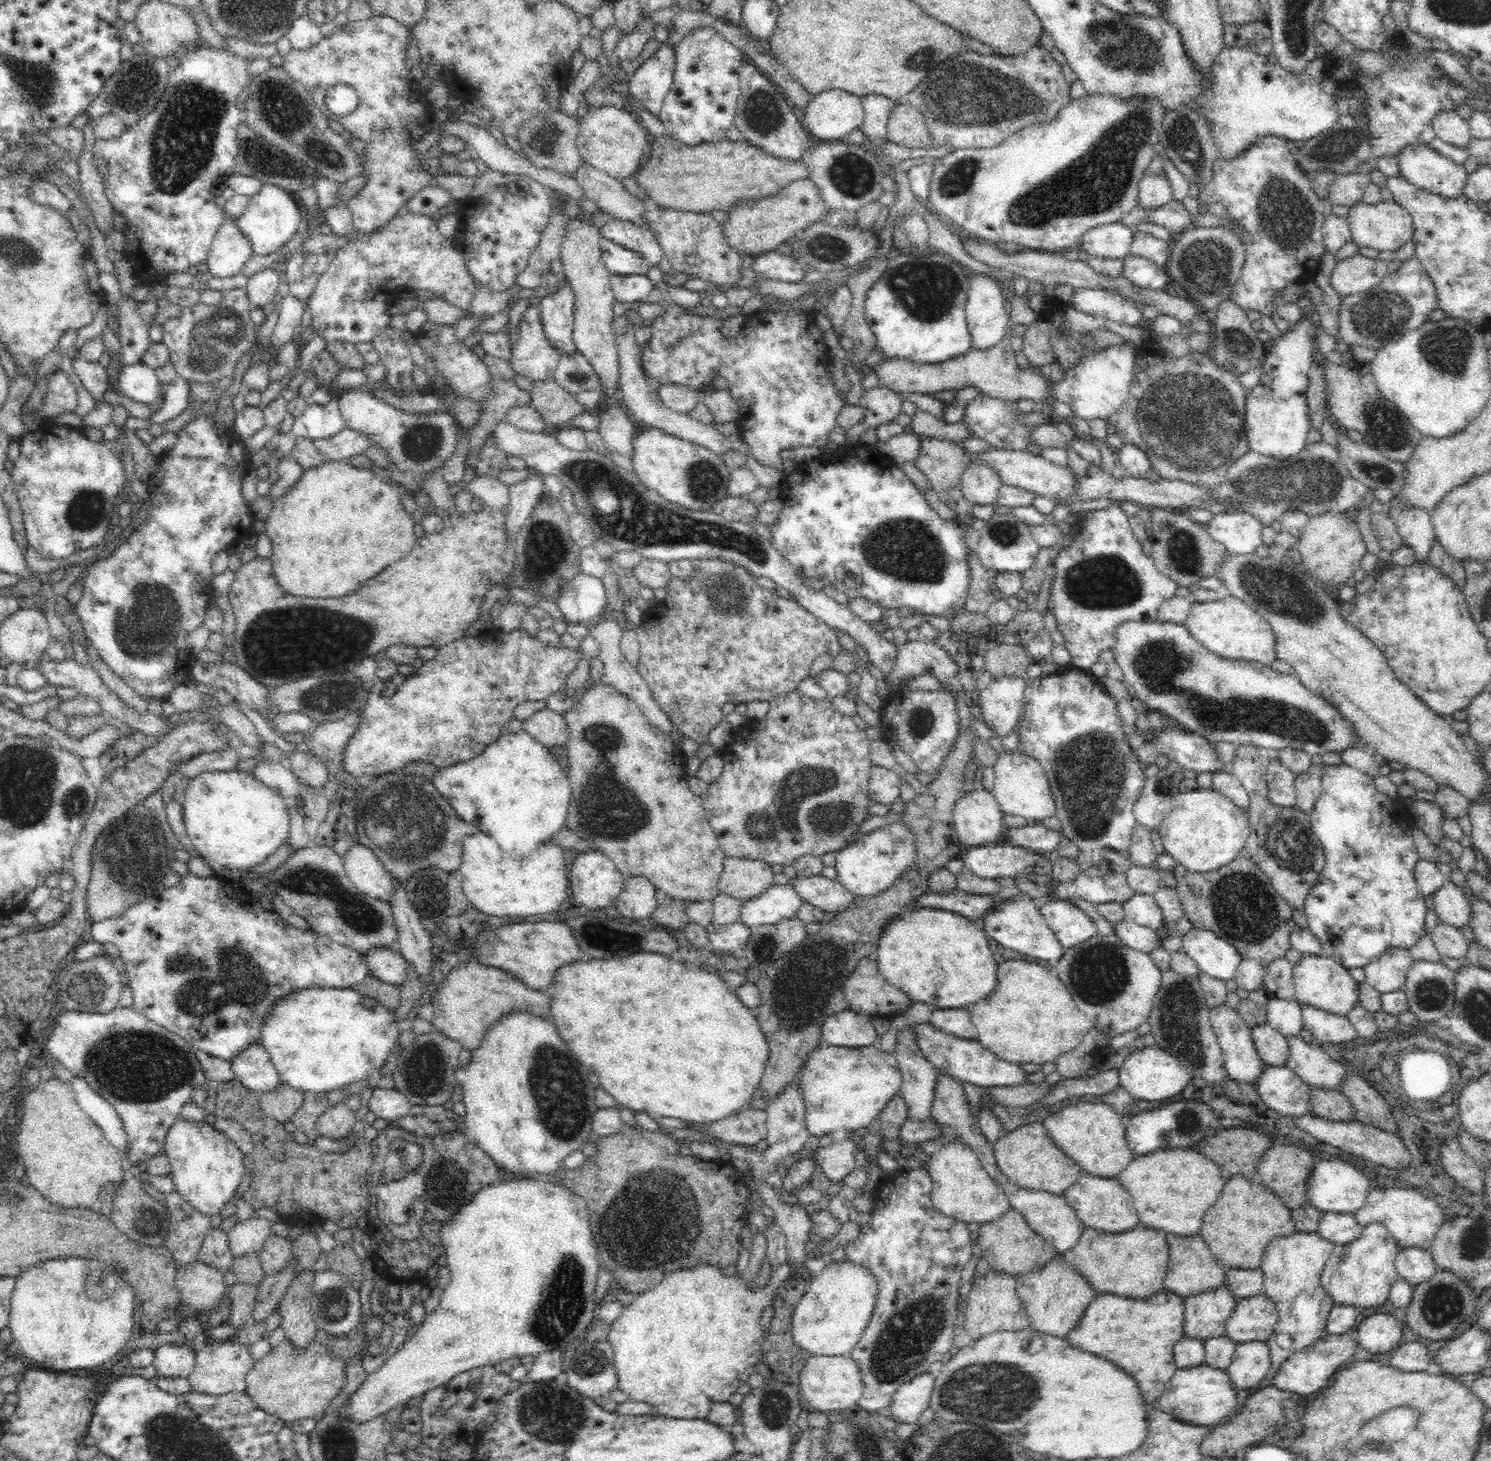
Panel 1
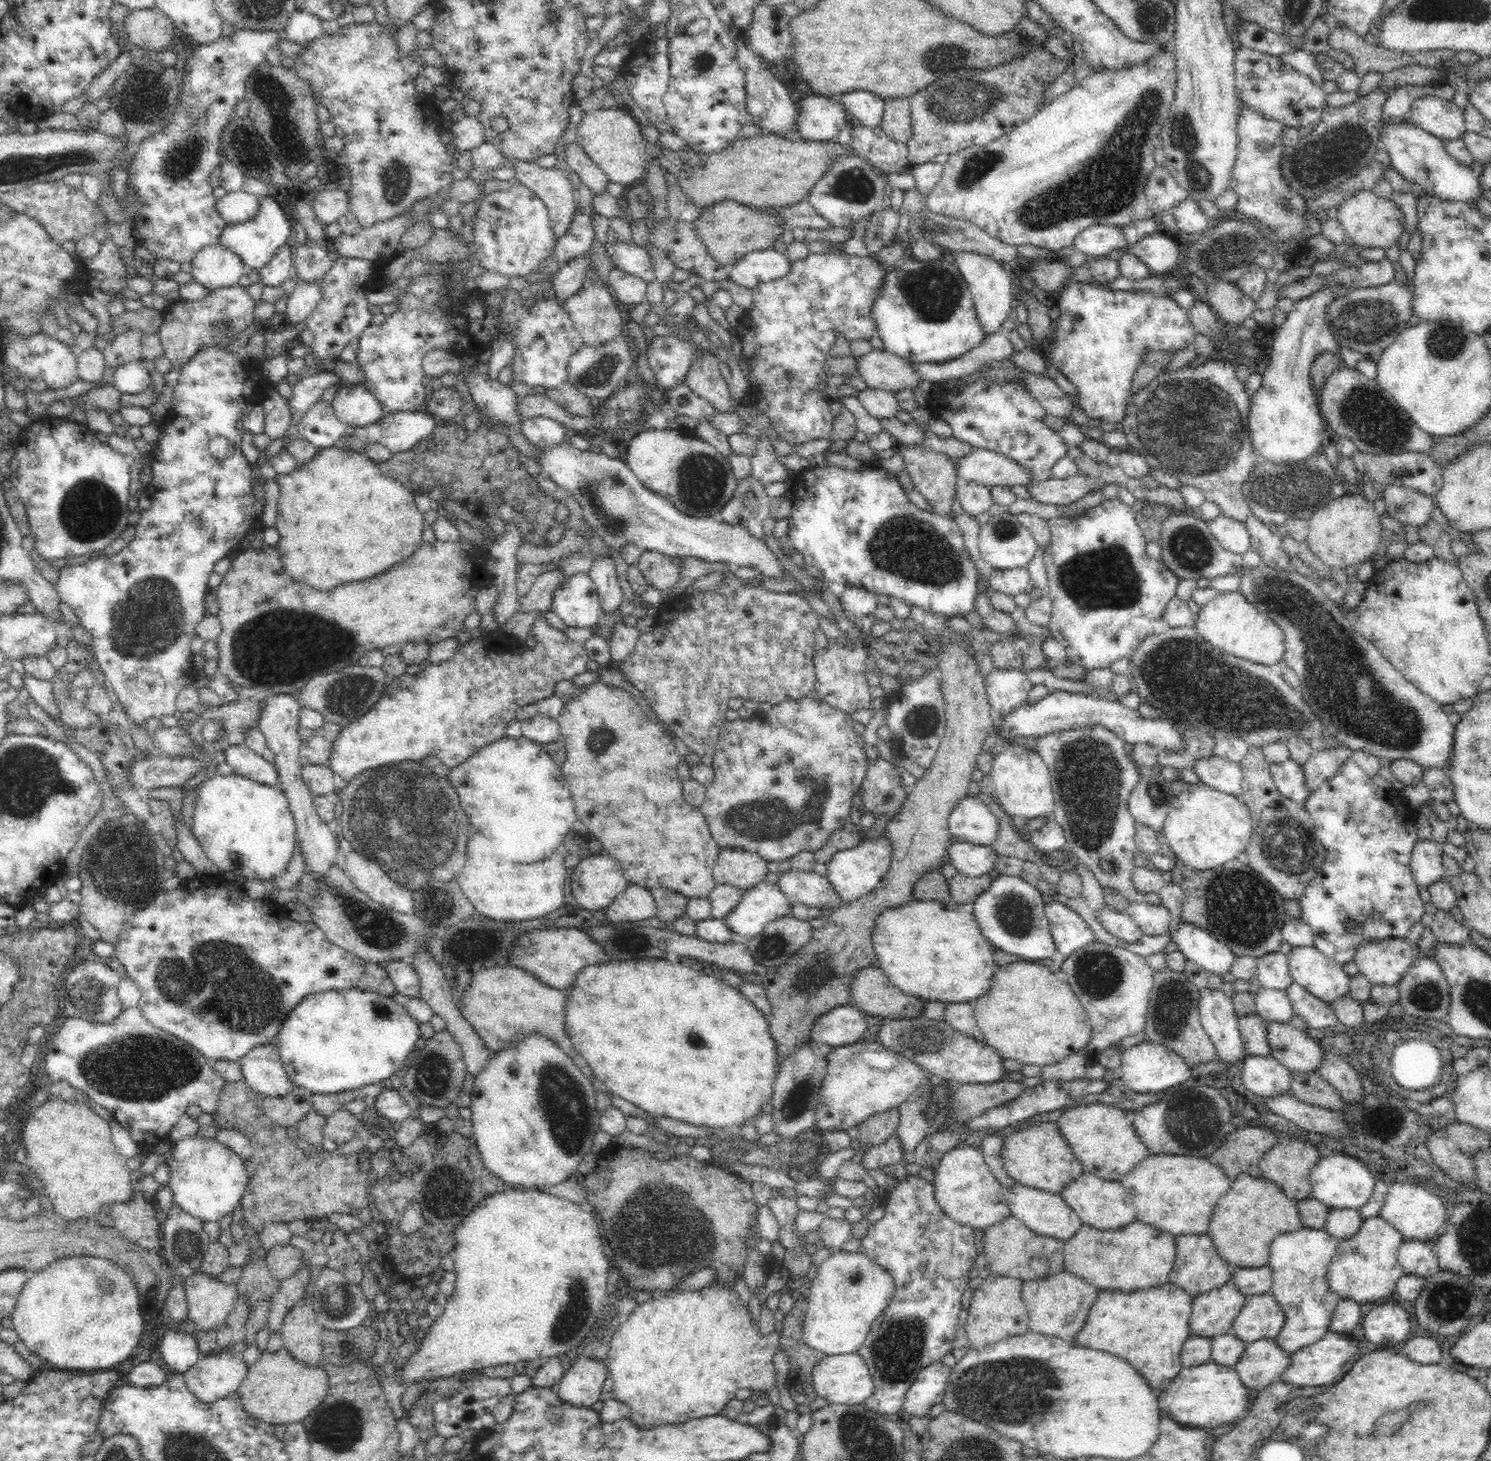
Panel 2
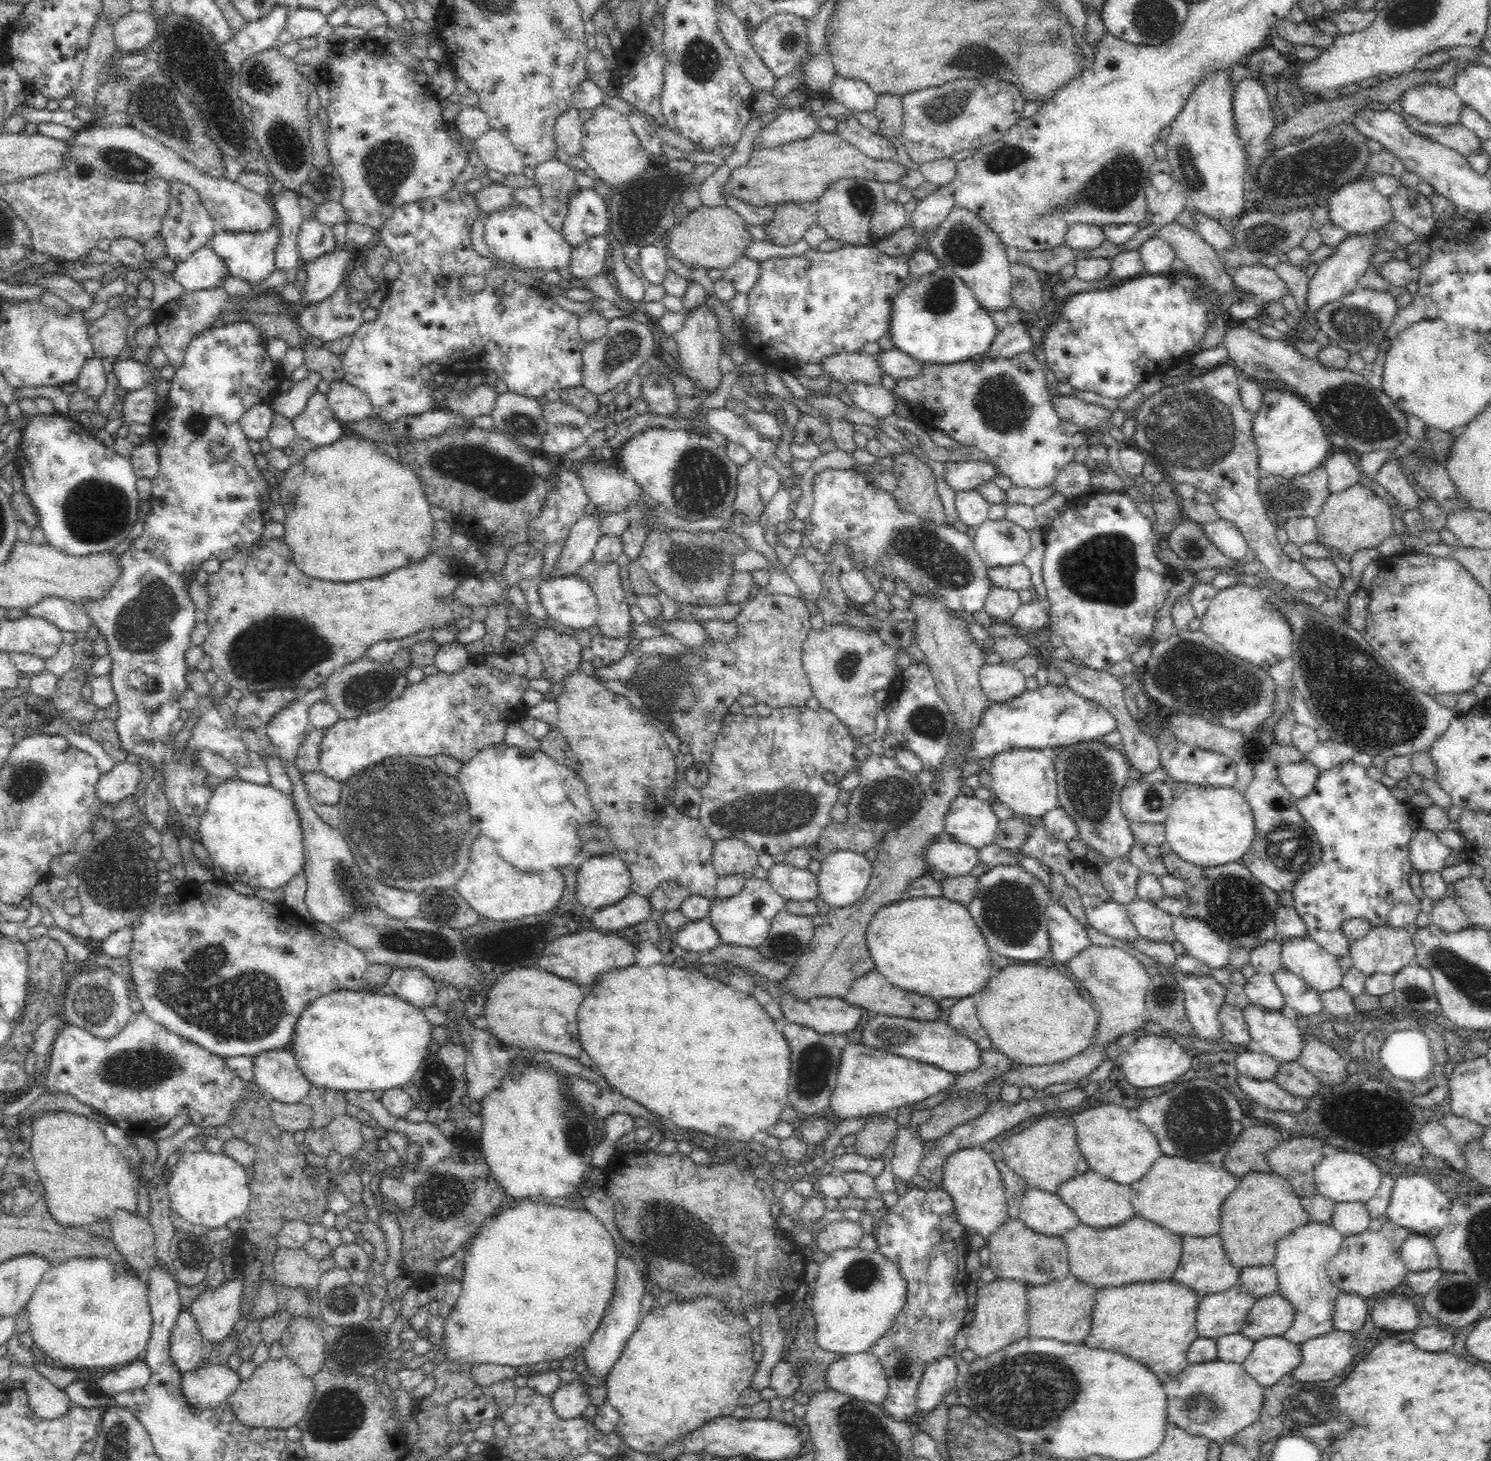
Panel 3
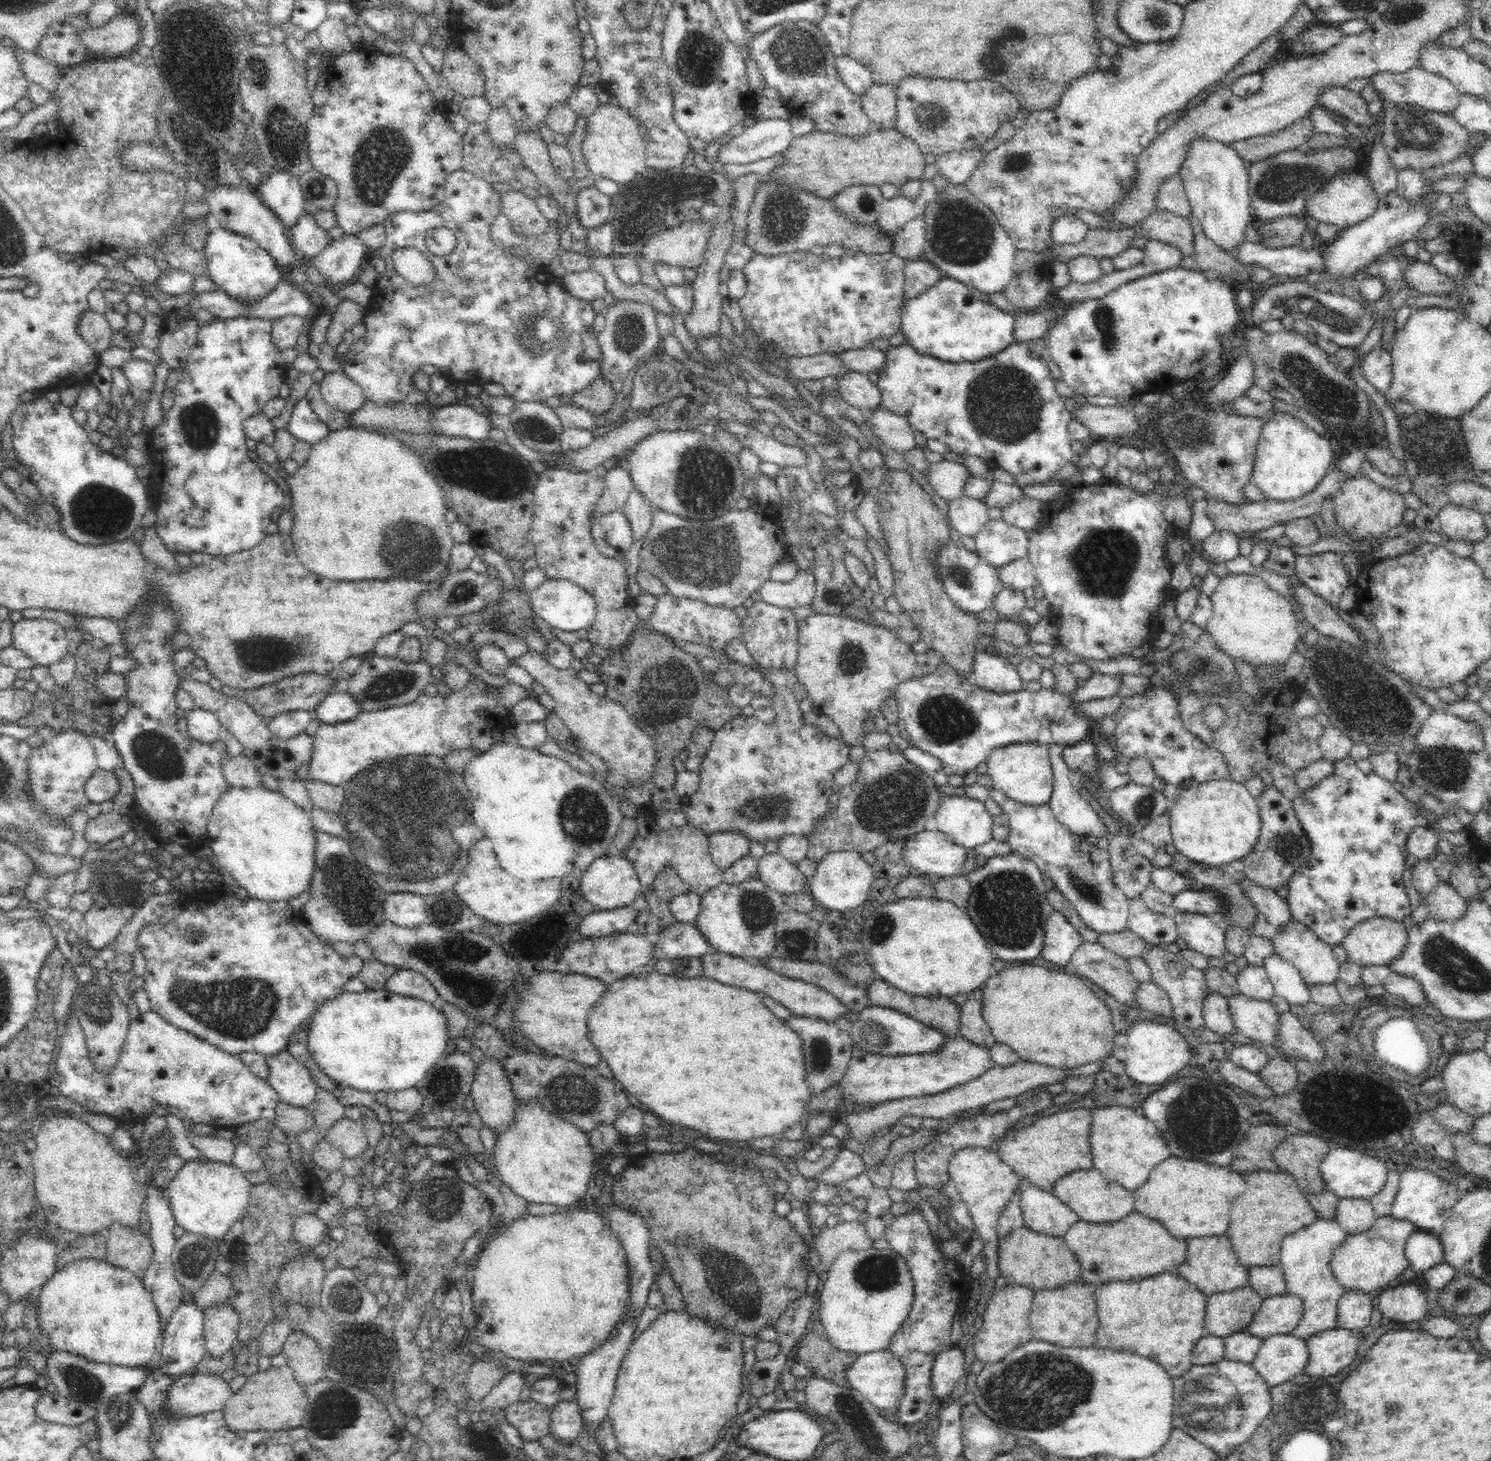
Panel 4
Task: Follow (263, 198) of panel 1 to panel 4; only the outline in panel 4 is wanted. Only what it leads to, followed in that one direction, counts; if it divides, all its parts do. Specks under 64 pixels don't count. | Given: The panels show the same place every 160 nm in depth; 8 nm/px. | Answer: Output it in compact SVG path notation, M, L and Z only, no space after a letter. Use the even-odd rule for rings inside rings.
M220 226L209 231L203 248L203 257L209 278L215 284L215 290L222 290L228 297L242 303L248 304L266 297L281 279L280 267L275 265L268 251L256 246L251 238Z

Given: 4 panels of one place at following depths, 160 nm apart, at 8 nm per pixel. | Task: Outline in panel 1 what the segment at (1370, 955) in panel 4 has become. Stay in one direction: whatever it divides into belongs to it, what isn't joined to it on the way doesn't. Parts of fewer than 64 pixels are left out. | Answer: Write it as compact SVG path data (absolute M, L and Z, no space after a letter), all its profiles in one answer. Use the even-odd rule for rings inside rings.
M1388 948L1382 956L1362 966L1365 982L1381 993L1400 990L1413 961L1408 949Z

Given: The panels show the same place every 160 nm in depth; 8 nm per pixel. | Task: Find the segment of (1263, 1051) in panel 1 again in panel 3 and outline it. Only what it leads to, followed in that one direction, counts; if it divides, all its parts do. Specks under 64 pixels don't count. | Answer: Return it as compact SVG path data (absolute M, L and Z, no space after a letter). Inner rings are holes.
M1224 1002L1220 1005L1218 1020L1223 1030L1223 1041L1231 1042L1242 1050L1252 1042L1240 1007Z

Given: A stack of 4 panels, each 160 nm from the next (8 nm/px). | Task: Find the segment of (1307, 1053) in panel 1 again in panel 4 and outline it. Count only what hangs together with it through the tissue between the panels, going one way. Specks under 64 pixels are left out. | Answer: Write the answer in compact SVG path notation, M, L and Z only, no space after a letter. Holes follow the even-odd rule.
M1240 992L1226 999L1236 1032L1277 1047L1279 1014L1270 1001L1256 1000Z

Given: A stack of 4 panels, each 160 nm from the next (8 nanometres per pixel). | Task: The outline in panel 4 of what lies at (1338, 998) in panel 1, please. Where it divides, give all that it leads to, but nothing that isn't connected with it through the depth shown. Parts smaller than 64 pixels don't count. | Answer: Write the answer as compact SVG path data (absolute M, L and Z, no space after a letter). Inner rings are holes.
M1290 920L1284 926L1277 928L1277 933L1272 939L1275 953L1284 960L1292 963L1302 975L1302 978L1309 984L1333 984L1339 978L1339 963L1332 953L1332 947L1322 942L1308 926L1297 920Z

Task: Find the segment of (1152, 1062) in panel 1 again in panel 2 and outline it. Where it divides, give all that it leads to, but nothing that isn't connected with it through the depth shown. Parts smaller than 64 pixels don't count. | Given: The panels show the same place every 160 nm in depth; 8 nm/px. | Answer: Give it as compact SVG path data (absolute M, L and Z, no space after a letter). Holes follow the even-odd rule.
M1145 1040L1137 1046L1121 1052L1121 1066L1118 1072L1121 1080L1132 1092L1162 1092L1183 1084L1190 1078L1191 1067L1174 1050L1164 1044L1157 1044Z

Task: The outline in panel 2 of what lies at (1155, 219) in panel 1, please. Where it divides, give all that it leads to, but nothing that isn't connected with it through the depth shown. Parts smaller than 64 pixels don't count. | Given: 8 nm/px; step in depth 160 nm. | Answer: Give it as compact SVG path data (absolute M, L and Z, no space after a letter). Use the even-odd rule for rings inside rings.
M1191 199L1180 202L1176 208L1172 208L1170 213L1176 218L1181 236L1196 237L1204 235L1208 229L1212 228L1212 224L1214 223L1200 209L1198 204Z

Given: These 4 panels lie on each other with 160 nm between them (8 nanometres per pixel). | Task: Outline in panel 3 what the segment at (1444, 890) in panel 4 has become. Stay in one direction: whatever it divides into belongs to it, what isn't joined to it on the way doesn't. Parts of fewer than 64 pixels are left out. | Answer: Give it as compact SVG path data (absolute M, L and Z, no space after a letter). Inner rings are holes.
M1448 895L1434 901L1428 914L1429 922L1440 926L1446 932L1458 932L1458 930L1468 928L1471 924L1468 915L1461 909L1461 906Z

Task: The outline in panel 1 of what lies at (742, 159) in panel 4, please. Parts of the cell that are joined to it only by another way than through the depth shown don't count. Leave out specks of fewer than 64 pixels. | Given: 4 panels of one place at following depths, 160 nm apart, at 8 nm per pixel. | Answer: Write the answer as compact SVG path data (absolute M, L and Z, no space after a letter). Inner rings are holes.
M838 89L812 95L802 112L804 128L822 141L843 139L861 128L865 116L863 100Z

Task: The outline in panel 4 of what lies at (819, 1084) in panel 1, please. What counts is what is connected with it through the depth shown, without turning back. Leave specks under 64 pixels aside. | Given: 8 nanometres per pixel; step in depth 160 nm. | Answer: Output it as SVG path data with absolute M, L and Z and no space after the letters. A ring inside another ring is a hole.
M947 1038L945 1044L932 1053L883 1056L854 1049L848 1068L841 1079L845 1099L853 1100L864 1107L880 1102L910 1097L929 1097L946 1092L956 1086L971 1082L988 1072L995 1064L990 1050L978 1046L966 1038Z

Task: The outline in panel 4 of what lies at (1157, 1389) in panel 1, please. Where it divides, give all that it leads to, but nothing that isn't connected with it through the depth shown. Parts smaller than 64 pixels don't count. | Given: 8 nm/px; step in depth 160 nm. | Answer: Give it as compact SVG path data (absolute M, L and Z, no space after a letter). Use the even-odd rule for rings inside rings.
M1156 1274L1136 1282L1108 1282L1096 1290L1100 1328L1094 1346L1148 1356L1172 1377L1193 1365L1192 1351L1205 1332L1207 1296L1178 1274Z

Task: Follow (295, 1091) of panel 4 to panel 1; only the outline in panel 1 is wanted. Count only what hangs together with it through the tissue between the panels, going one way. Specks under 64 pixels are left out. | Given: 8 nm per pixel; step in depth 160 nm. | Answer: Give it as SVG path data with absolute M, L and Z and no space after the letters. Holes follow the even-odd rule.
M257 1043L238 1054L231 1064L235 1079L245 1088L259 1094L276 1091L282 1084L268 1052Z

